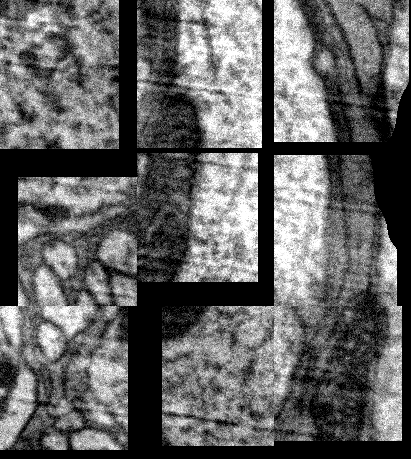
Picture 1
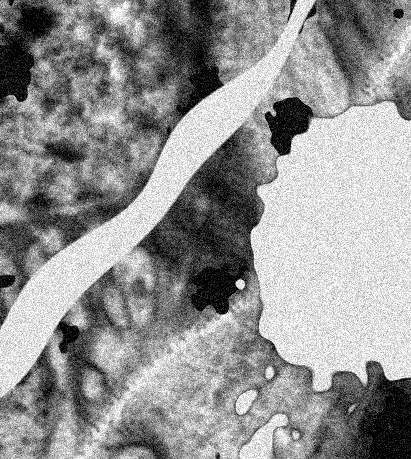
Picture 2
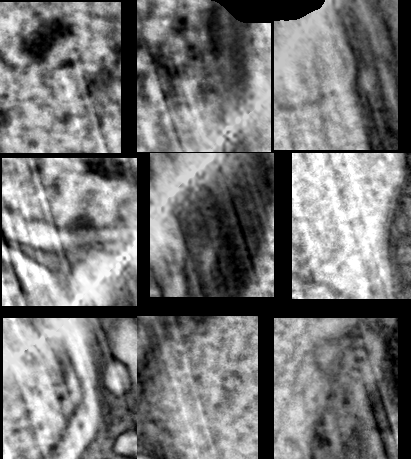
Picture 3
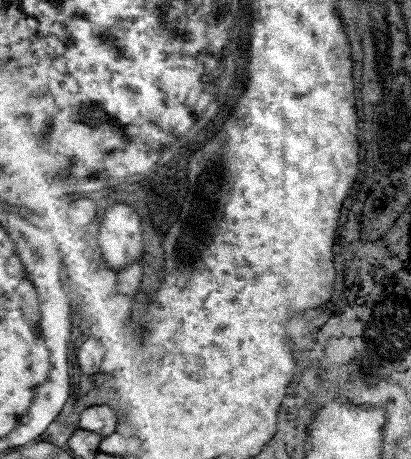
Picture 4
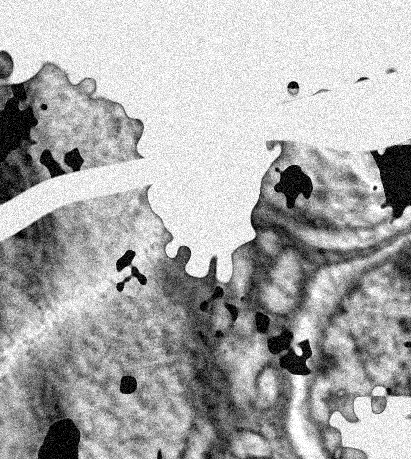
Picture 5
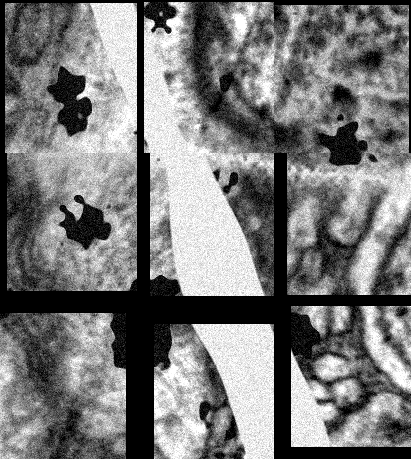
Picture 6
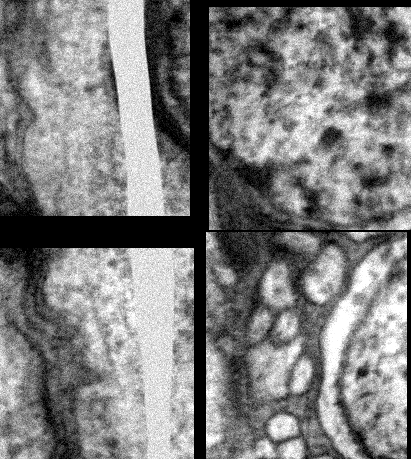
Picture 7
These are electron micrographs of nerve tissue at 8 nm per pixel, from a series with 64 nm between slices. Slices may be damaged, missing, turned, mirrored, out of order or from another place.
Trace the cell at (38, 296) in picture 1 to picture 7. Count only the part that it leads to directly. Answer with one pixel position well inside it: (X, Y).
(323, 279)

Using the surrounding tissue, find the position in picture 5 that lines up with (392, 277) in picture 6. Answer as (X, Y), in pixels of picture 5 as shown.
(326, 357)

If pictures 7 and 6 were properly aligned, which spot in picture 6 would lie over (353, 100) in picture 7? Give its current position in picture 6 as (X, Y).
(351, 59)

